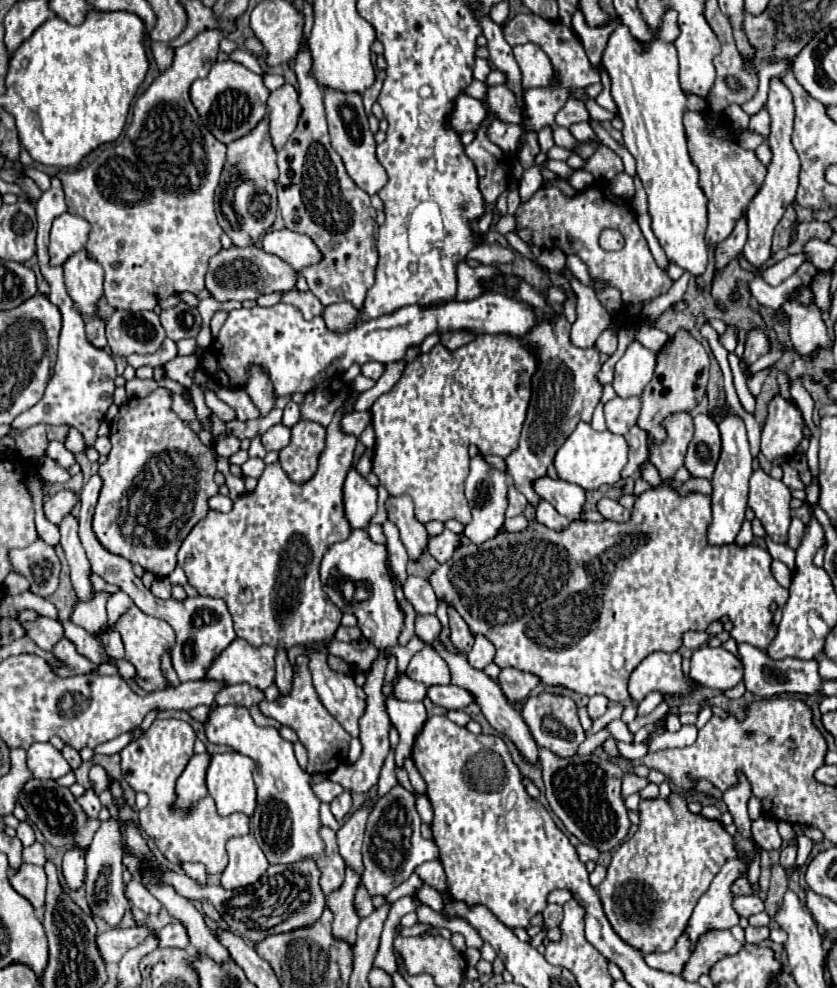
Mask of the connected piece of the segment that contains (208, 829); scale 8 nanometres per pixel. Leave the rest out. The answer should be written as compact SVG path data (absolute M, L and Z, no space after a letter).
M154 720L152 726L142 734L142 738L130 742L122 750L122 774L126 782L136 790L148 794L150 802L144 810L140 810L140 826L148 838L154 840L156 848L174 864L180 862L202 862L208 874L222 872L228 864L226 842L234 836L244 836L250 832L250 818L246 814L230 814L222 818L216 812L214 800L204 798L198 802L198 808L188 814L180 814L172 810L176 800L174 784L180 776L180 770L186 768L192 750L194 750L196 734L192 726L184 720Z

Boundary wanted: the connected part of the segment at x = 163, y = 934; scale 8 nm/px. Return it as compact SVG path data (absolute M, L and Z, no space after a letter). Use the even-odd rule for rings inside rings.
M172 922L160 930L154 930L160 938L160 946L166 948L166 946L174 946L174 948L184 948L188 944L188 934L186 934L186 928L180 924L180 922Z

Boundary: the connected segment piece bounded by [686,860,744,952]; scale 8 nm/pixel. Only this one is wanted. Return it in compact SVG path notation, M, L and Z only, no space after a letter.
M728 860L712 880L706 894L698 900L686 926L686 934L690 934L690 952L694 952L698 938L706 934L706 930L728 930L738 924L738 914L732 908L730 886L742 870L744 864L740 860Z

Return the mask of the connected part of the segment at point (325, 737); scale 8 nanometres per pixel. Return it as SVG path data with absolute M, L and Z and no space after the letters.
M298 658L296 664L298 664L298 672L294 674L292 692L288 696L282 696L274 706L268 700L260 702L260 712L268 718L278 720L282 726L292 728L298 734L298 740L304 744L304 748L308 752L308 772L310 774L314 774L314 772L330 774L340 764L346 762L350 734L342 732L342 726L330 716L330 712L318 700L318 694L312 688L312 678L310 678L310 672L308 672L308 660Z

